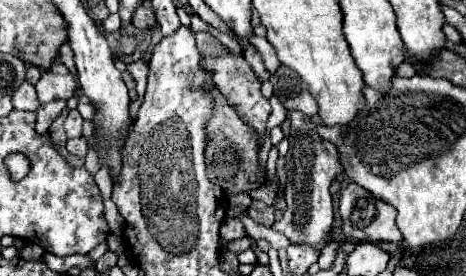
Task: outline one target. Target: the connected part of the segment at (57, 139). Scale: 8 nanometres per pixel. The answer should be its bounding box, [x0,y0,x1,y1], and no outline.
[50,109,84,167]

